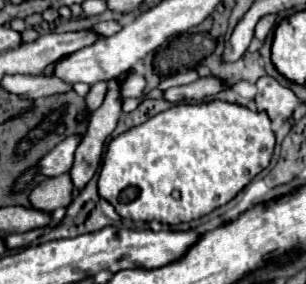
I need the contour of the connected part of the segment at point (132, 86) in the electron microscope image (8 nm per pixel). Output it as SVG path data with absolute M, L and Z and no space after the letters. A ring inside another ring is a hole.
M132 74L122 86L122 98L140 98L146 88L144 74Z

